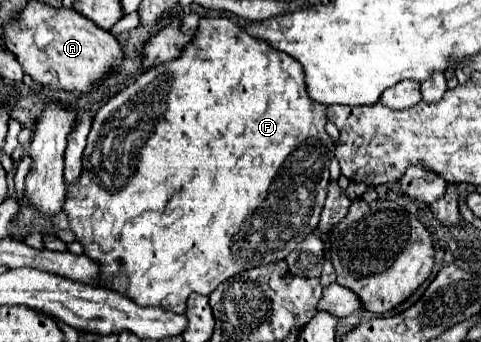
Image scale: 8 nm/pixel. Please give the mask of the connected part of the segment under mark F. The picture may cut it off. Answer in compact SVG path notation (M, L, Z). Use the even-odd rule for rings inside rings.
M201 18L199 32L183 48L179 58L143 72L133 84L101 104L87 136L83 174L77 184L67 184L67 204L63 206L63 212L67 214L69 226L77 240L85 246L85 254L103 264L101 270L107 288L119 290L123 296L129 296L141 306L157 306L183 314L185 302L193 292L209 296L221 282L239 272L283 260L307 234L317 228L327 198L329 162L337 148L337 142L327 134L325 124L327 106L311 100L307 94L303 68L295 58L275 50L265 40L257 40L255 36L247 34L245 28L229 18Z

